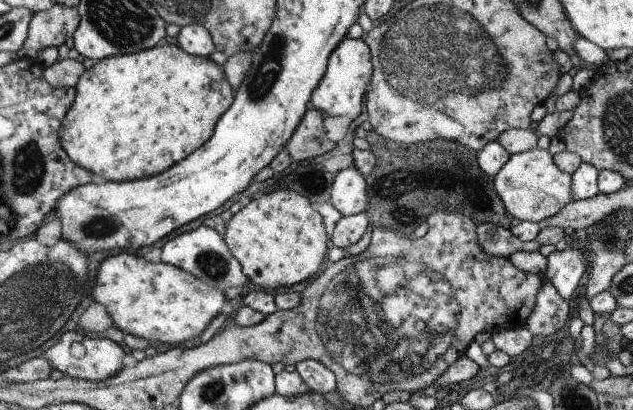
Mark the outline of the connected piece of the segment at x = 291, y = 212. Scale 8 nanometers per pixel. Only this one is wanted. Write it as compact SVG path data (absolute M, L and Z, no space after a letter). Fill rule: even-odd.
M280 190L261 195L226 223L225 240L242 270L261 288L287 288L309 280L321 270L327 234L321 215L299 193Z

